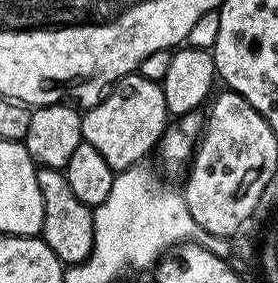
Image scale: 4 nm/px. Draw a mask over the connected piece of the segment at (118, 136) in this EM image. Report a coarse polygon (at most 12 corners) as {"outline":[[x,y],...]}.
{"outline":[[121,78],[84,110],[84,144],[142,164],[171,117],[160,84]]}

